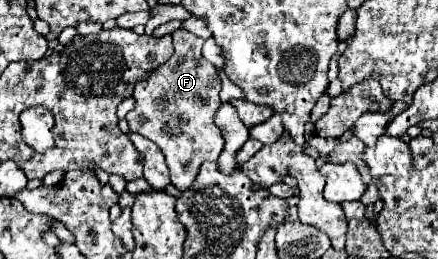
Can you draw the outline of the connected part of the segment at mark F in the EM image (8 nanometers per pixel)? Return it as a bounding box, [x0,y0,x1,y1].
[126,29,224,191]

